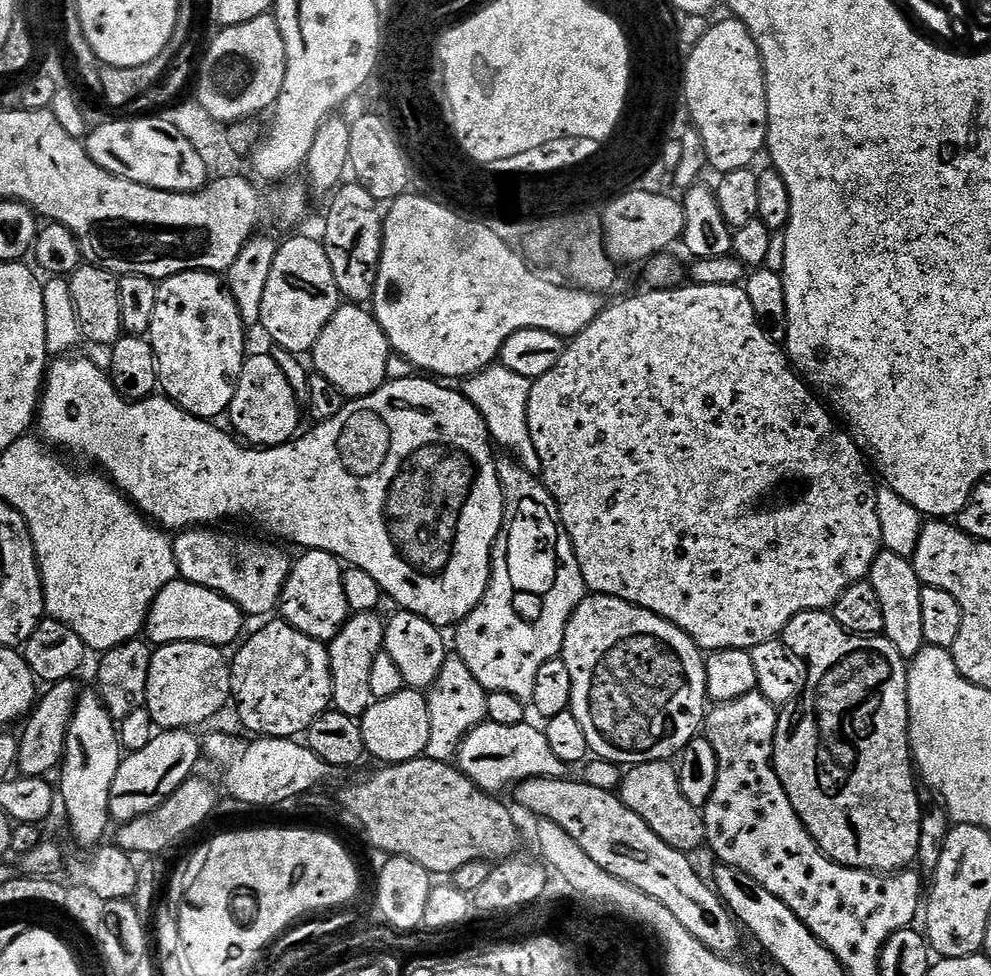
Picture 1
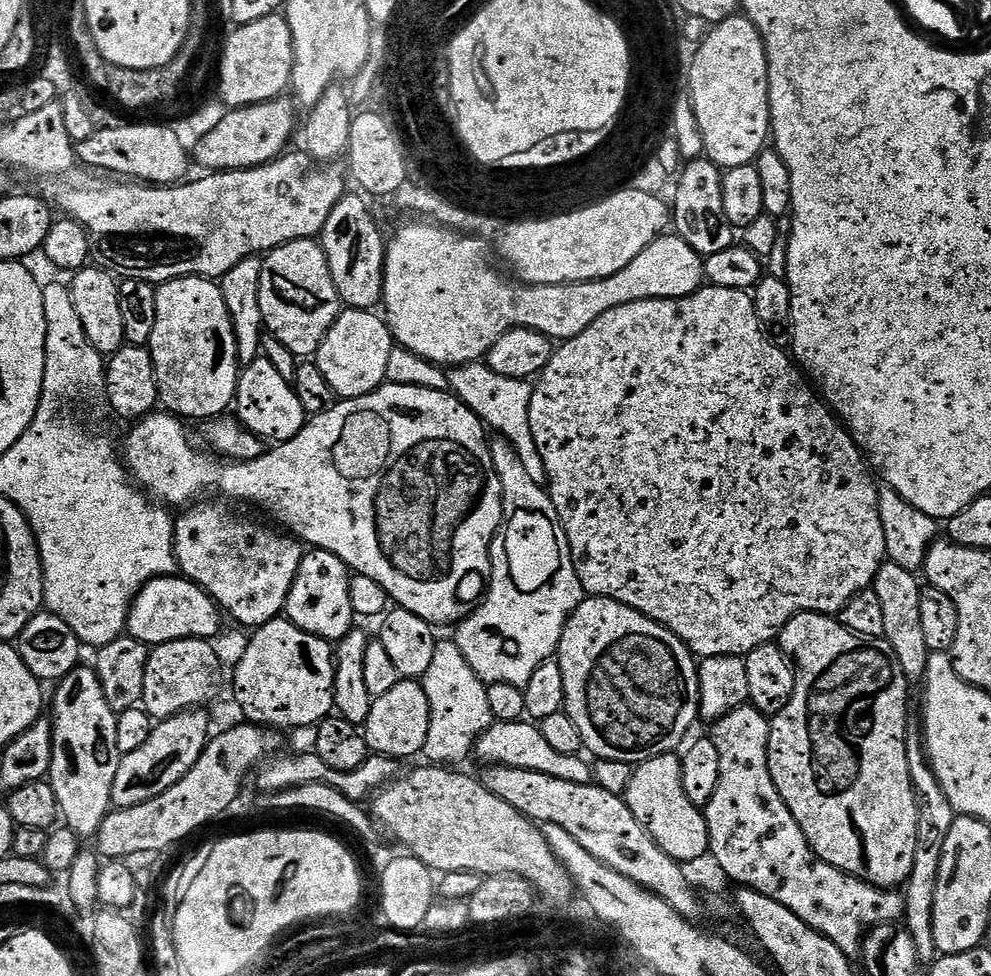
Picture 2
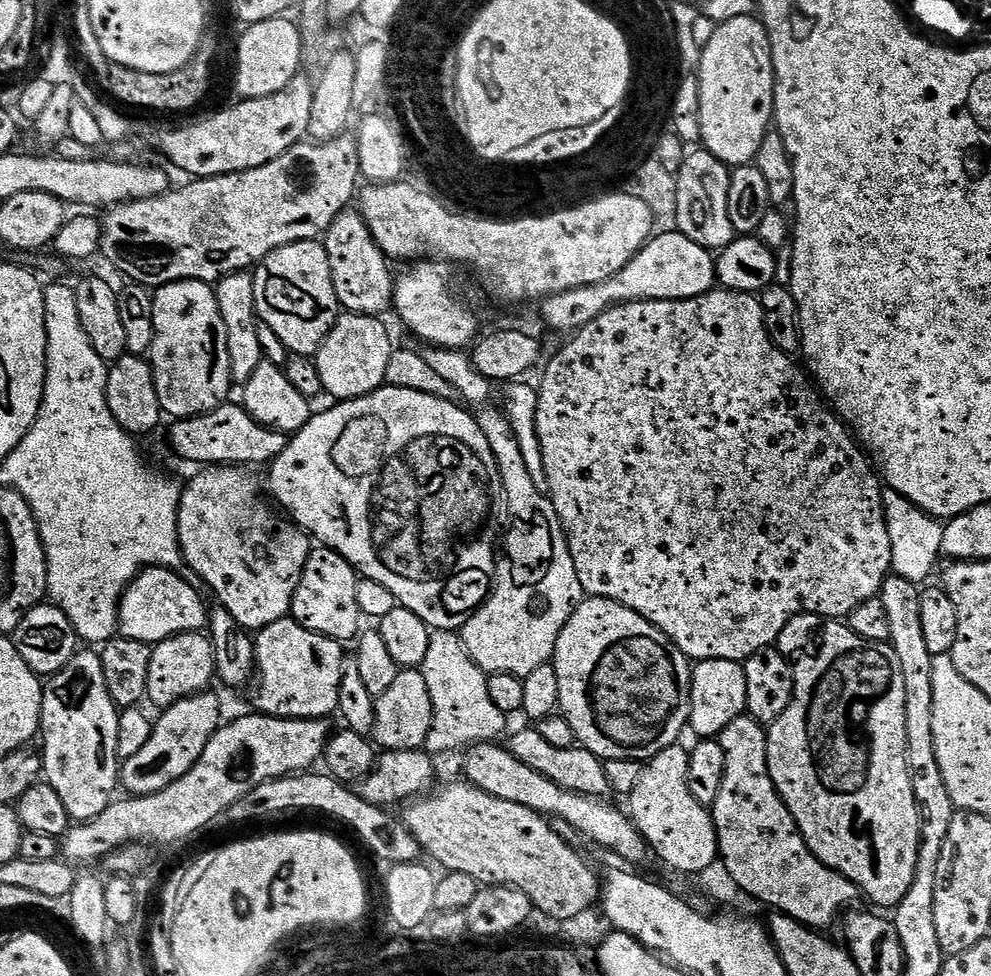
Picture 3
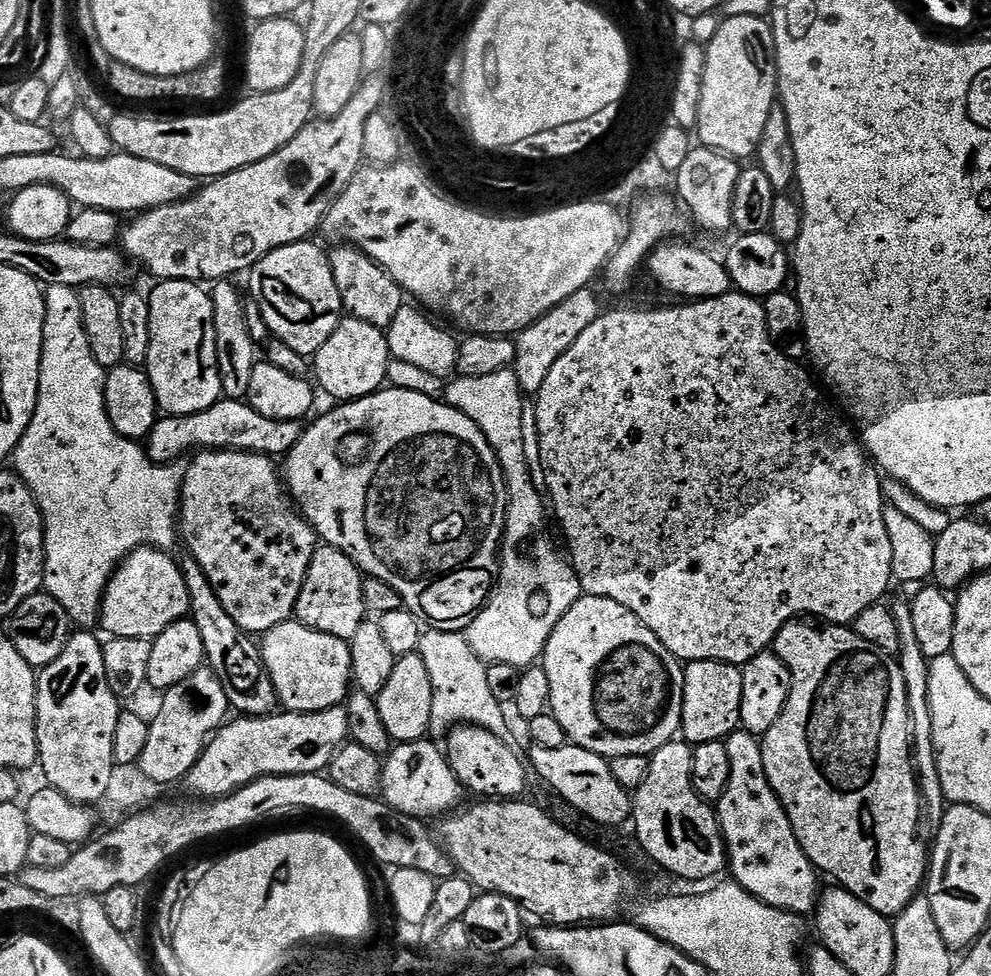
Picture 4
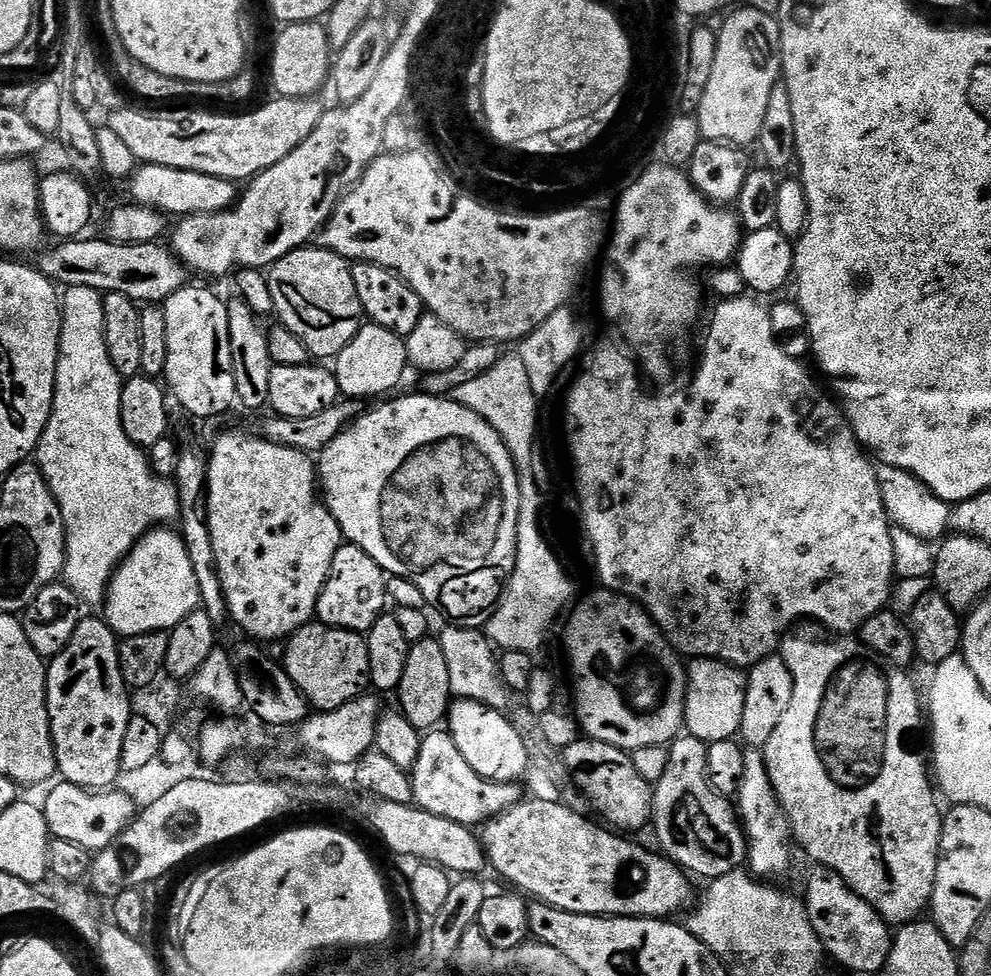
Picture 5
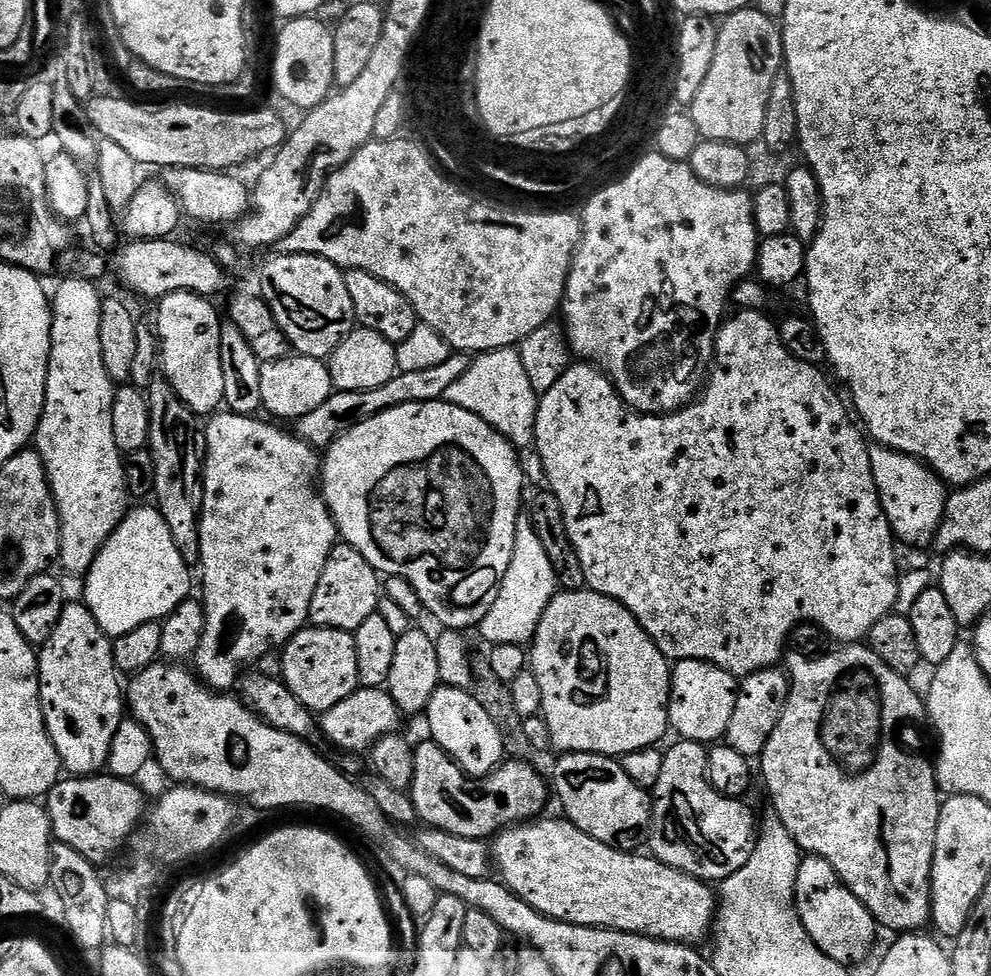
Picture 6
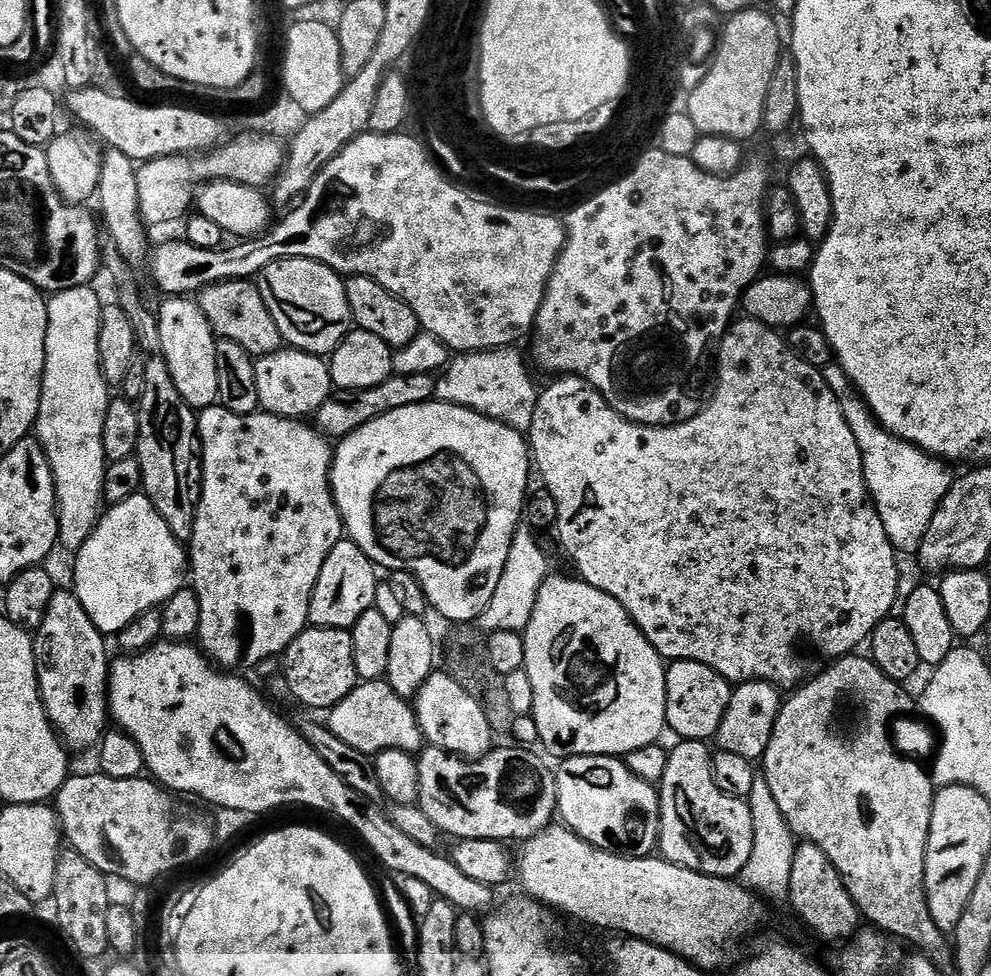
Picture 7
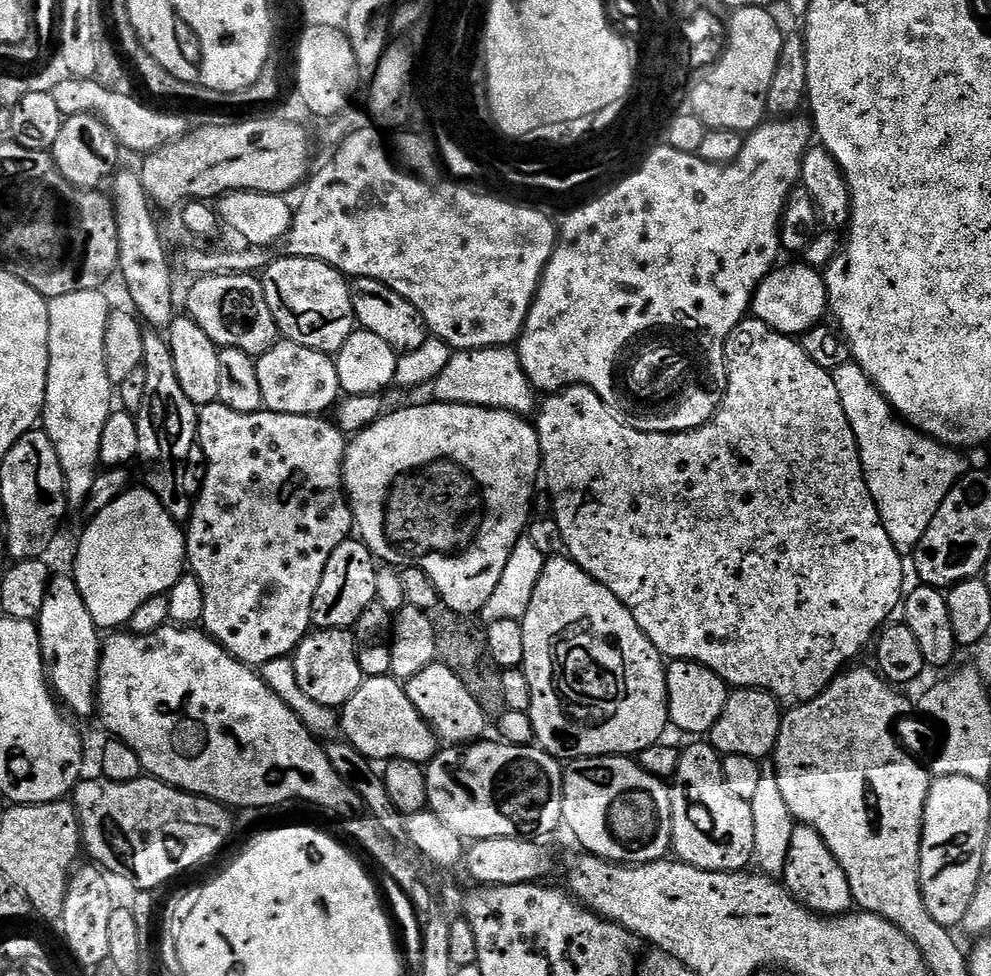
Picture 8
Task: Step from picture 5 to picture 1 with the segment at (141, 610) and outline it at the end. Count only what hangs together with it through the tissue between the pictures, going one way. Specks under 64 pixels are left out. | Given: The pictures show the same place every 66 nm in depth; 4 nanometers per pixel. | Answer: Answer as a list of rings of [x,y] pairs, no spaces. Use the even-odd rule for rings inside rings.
[[[178,578],[154,598],[152,608],[148,611],[146,636],[156,646],[201,640],[204,644],[215,644],[217,648],[224,650],[227,649],[227,644],[235,645],[245,635],[244,623],[244,612],[234,602],[230,602],[230,598],[206,586],[198,586]]]

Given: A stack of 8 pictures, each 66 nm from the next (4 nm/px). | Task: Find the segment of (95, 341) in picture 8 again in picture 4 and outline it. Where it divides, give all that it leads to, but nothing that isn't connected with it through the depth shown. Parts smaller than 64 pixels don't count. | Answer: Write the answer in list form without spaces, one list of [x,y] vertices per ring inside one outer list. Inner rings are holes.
[[[51,286],[44,293],[46,302],[46,326],[44,327],[44,349],[42,350],[42,366],[40,367],[40,397],[34,418],[26,430],[26,434],[20,439],[20,444],[15,450],[14,471],[21,476],[30,486],[34,498],[44,515],[44,586],[43,591],[52,596],[66,610],[66,614],[72,619],[73,625],[92,626],[100,618],[100,605],[104,602],[104,592],[116,569],[139,548],[159,548],[161,550],[172,550],[176,540],[178,544],[178,513],[182,508],[182,489],[184,477],[181,469],[176,466],[165,466],[154,461],[149,453],[135,440],[128,440],[110,422],[110,414],[106,410],[106,398],[104,387],[108,381],[106,370],[94,358],[90,350],[88,335],[84,329],[84,311],[80,301],[80,292],[70,286]]]

